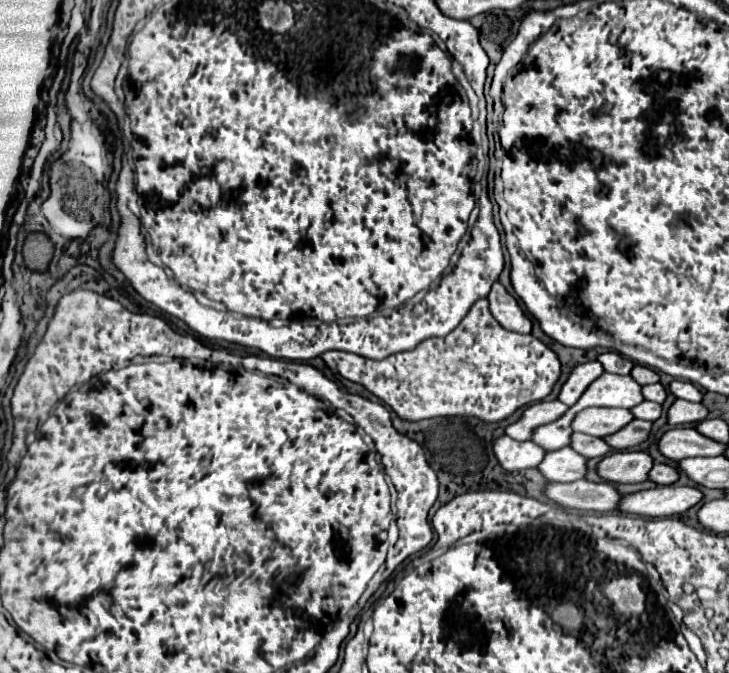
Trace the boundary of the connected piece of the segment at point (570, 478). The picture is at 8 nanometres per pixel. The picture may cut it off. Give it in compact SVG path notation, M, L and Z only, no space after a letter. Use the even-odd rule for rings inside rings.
M560 448L554 452L546 452L538 470L550 482L576 482L576 480L584 480L588 474L586 458L576 454L572 448Z

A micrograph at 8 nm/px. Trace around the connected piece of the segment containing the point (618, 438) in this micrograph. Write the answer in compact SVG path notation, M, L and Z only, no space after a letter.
M632 420L628 426L624 426L622 430L618 430L612 436L606 436L604 440L614 448L614 450L626 450L632 446L638 446L642 442L648 440L652 430L652 422L646 420Z

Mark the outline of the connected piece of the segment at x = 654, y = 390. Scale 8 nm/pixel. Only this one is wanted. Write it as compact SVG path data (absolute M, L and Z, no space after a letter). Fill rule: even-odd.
M648 384L642 388L642 394L646 400L658 402L658 404L664 404L664 400L666 400L666 388L662 384Z

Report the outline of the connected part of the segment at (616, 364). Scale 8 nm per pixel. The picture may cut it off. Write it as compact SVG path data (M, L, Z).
M616 352L600 354L598 362L602 362L604 370L610 372L610 374L630 374L632 366L634 366L634 362L630 358L624 358L624 356L616 354Z

